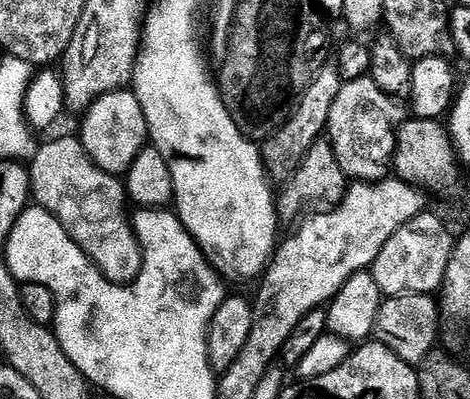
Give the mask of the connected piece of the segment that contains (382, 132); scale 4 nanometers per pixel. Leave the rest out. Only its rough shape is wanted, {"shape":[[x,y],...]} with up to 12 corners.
{"shape":[[370,77],[343,84],[325,135],[348,180],[388,178],[408,115]]}

